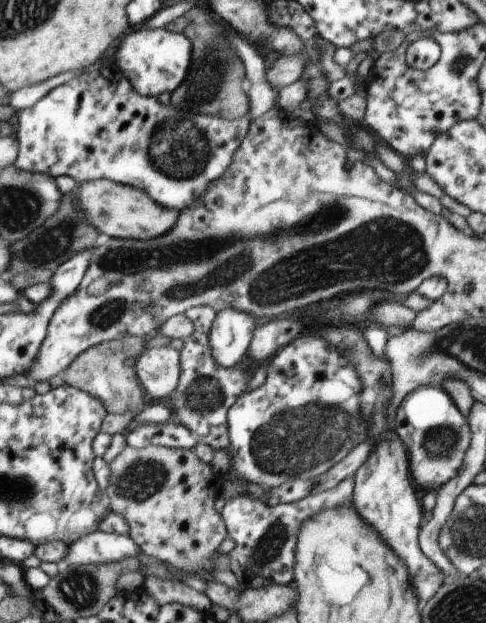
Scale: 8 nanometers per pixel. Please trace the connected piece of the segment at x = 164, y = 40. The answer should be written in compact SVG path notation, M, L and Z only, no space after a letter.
M133 27L119 40L111 58L140 96L157 97L164 92L172 94L186 80L192 60L192 43L184 33L170 32L165 28L142 30Z

